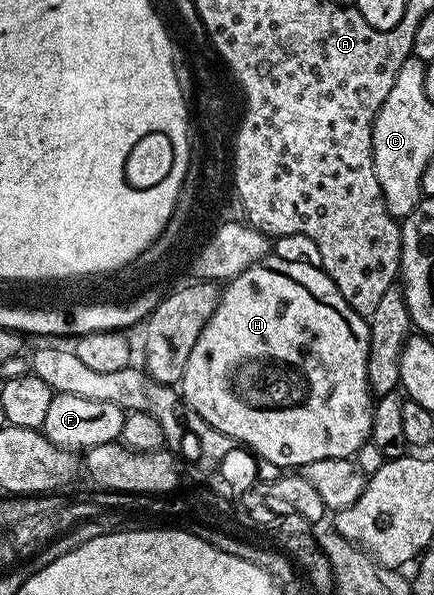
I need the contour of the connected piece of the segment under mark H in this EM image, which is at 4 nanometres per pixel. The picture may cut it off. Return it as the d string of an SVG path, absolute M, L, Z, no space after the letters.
M270 256L265 261L252 264L247 270L240 272L235 278L225 283L218 295L216 312L204 324L204 332L196 340L192 352L188 356L188 364L182 373L180 394L189 409L201 416L212 428L227 434L235 443L251 446L255 455L270 460L281 468L295 466L301 468L312 464L312 460L328 460L329 458L354 458L358 449L370 437L372 416L374 415L375 395L370 393L368 380L368 348L370 347L370 323L363 315L357 314L344 296L332 284L332 280L324 273L321 265L310 262L289 262L286 258Z

